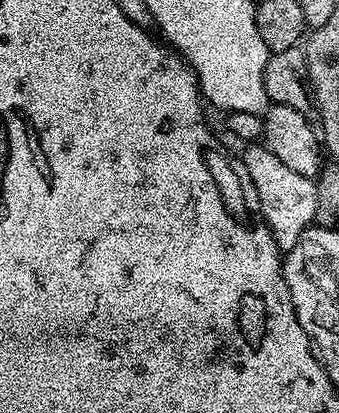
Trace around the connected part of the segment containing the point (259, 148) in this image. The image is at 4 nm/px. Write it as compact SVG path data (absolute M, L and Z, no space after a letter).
M251 143L246 146L247 149L243 153L243 165L247 168L246 180L249 182L251 180L251 185L255 188L255 197L259 200L259 209L263 212L262 220L265 222L268 229L275 236L275 242L280 251L286 251L292 249L292 247L297 243L299 236L305 232L305 230L312 228L313 222L315 221L315 212L317 211L317 184L312 178L306 177L305 175L297 175L297 171L292 171L290 167L285 167L285 163L281 163L281 159L277 159L277 155L273 155L267 149L267 146L262 143Z

